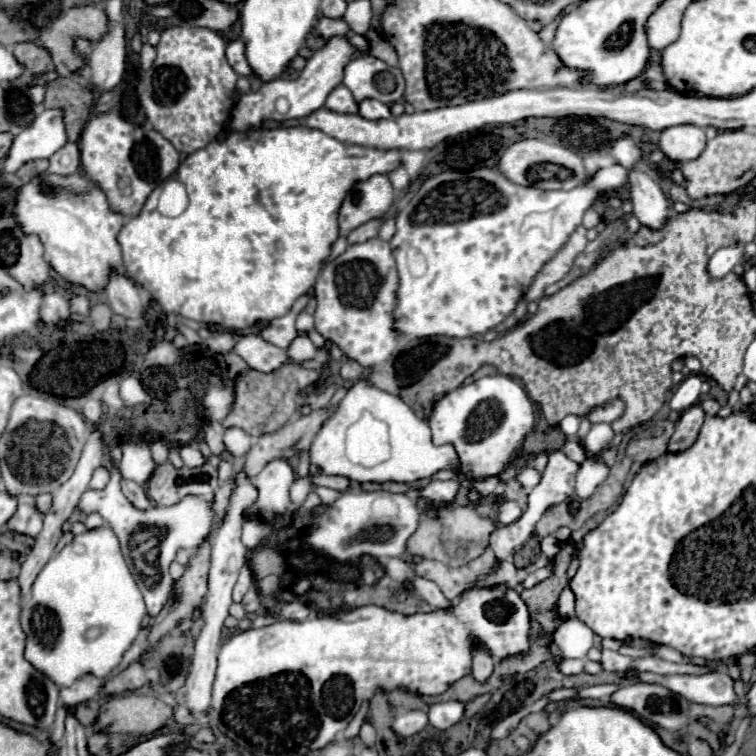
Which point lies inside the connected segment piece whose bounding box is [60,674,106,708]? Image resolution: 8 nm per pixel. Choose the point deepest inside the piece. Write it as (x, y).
(87, 687)

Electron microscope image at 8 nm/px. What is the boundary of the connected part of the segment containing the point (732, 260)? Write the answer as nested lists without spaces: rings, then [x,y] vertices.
[[[734,244],[730,248],[720,248],[708,262],[708,274],[712,280],[724,278],[728,272],[732,272],[732,268],[742,262],[744,254],[742,254],[744,246],[742,244]]]

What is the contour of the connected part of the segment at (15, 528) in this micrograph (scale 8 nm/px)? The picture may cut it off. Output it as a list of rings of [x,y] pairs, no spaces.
[[[32,500],[20,502],[18,510],[8,520],[6,528],[12,530],[12,532],[18,532],[18,534],[26,534],[26,536],[36,538],[40,534],[40,530],[42,530],[42,516],[38,514],[34,502]]]

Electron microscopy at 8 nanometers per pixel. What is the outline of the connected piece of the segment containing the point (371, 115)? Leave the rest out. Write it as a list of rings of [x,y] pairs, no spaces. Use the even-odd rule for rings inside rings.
[[[362,100],[358,104],[360,108],[360,116],[366,120],[382,120],[382,118],[390,118],[390,108],[378,100]]]

